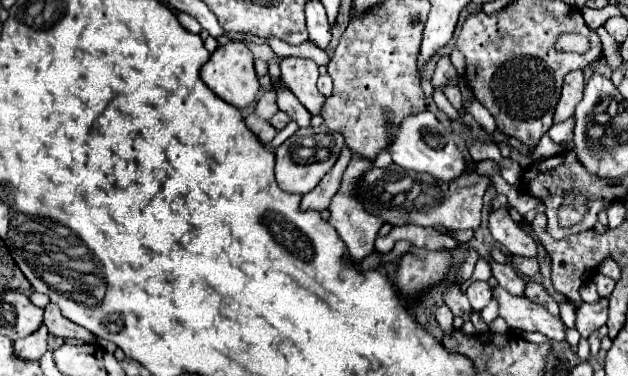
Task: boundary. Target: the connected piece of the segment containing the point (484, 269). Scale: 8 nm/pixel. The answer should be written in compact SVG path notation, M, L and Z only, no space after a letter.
M479 258L475 269L473 272L473 275L469 280L467 280L464 284L461 286L462 292L466 292L468 286L474 282L474 280L482 280L482 281L488 281L491 277L491 270L489 264L482 258Z

